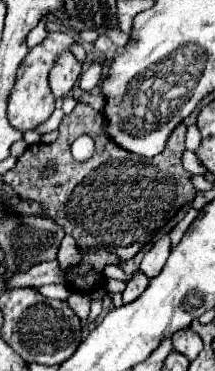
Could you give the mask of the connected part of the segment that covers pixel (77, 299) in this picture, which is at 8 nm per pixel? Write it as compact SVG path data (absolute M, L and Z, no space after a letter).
M74 292L70 294L68 298L68 306L78 314L78 318L84 322L88 318L88 312L90 312L90 296L82 296L80 292Z

